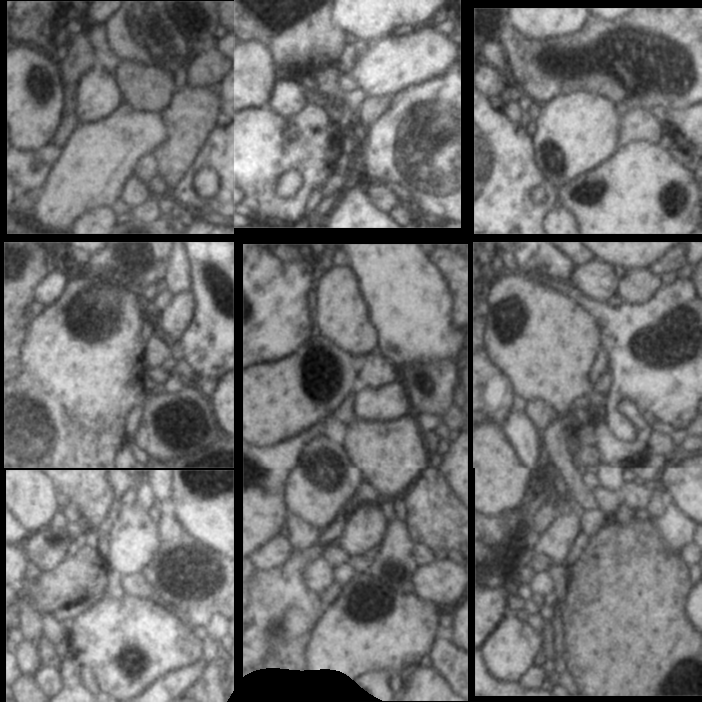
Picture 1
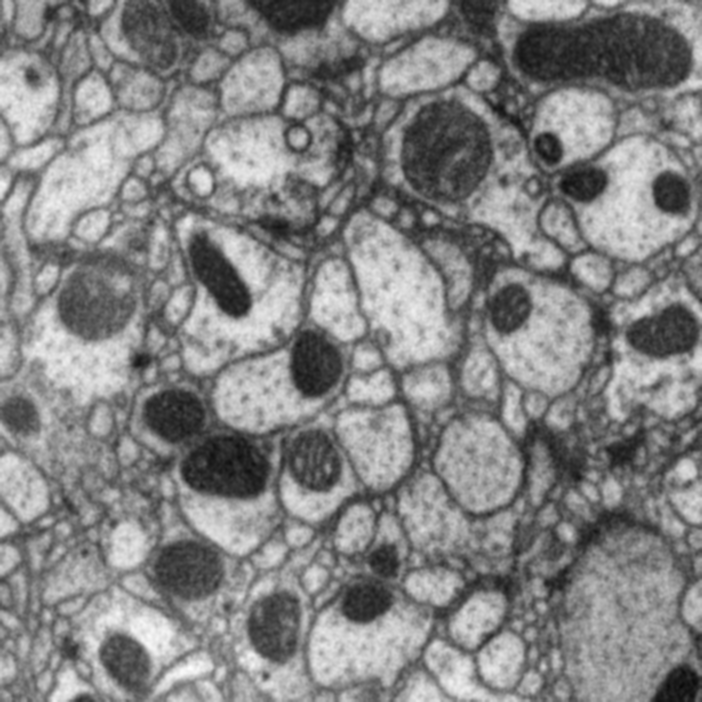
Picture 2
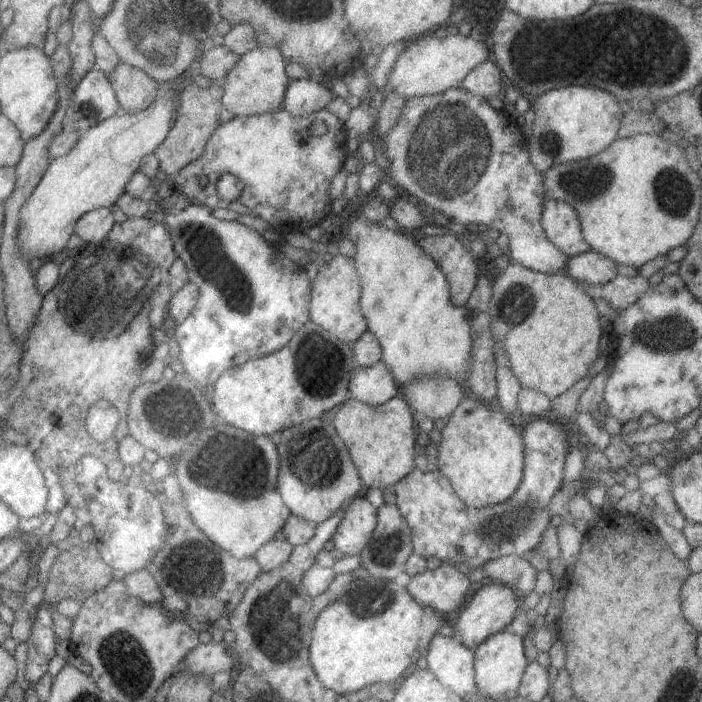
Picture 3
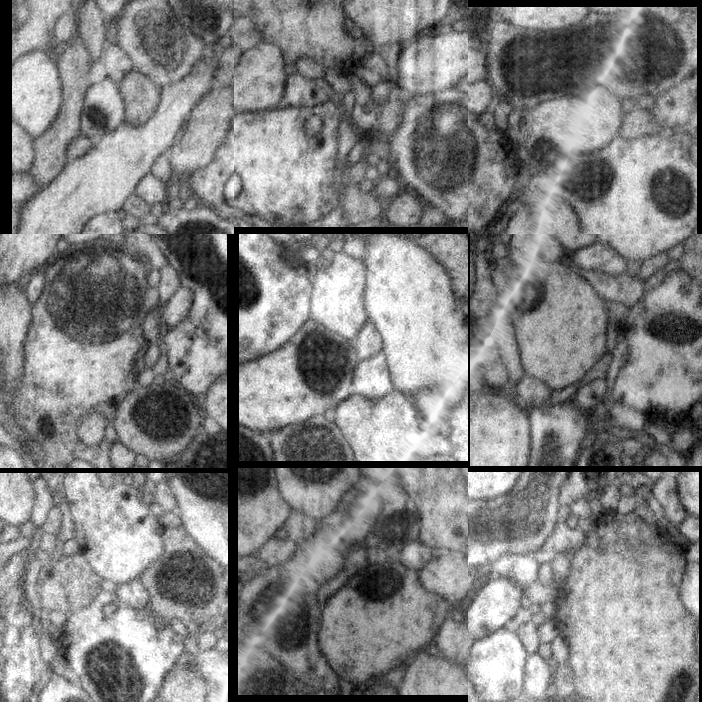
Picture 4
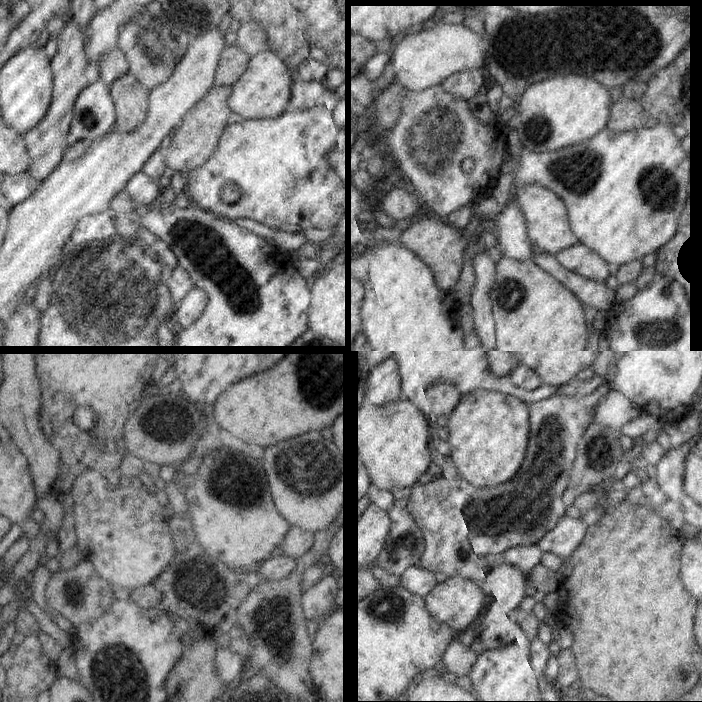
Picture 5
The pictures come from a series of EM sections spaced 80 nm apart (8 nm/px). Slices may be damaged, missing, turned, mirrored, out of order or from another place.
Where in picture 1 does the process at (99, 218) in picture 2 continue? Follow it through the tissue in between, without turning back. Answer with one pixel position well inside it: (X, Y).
(96, 228)

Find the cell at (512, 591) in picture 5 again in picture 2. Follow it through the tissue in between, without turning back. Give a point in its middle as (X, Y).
(484, 612)

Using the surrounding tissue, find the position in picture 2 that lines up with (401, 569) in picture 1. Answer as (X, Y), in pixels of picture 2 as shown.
(393, 571)

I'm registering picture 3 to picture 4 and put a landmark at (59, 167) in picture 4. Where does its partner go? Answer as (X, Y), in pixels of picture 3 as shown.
(51, 162)

